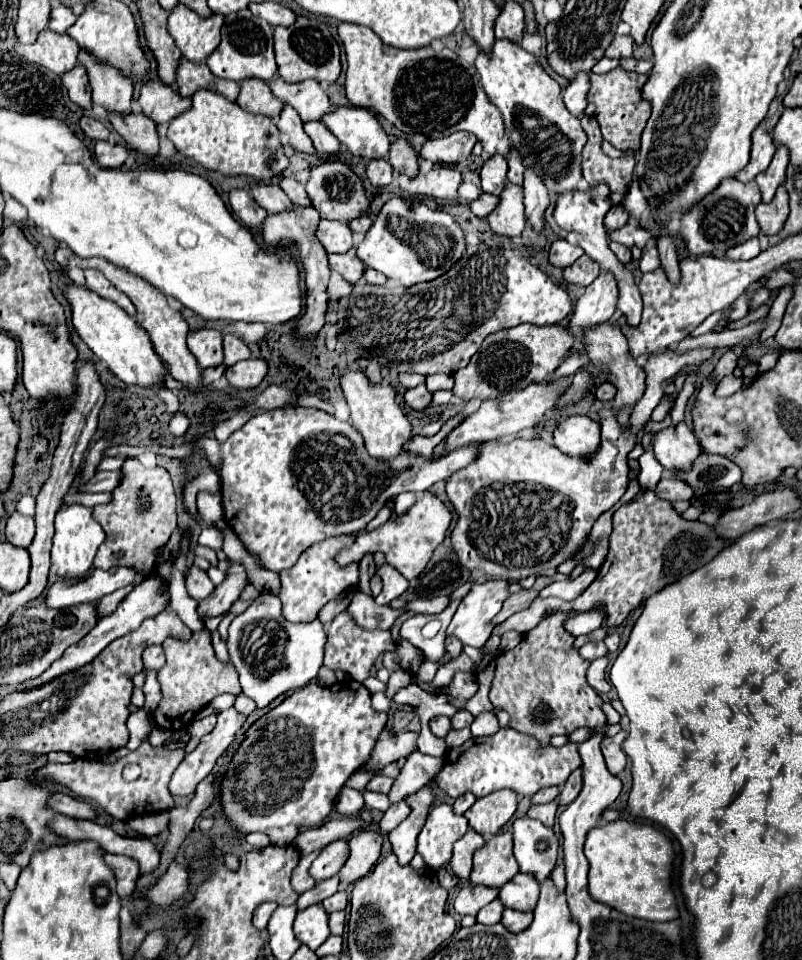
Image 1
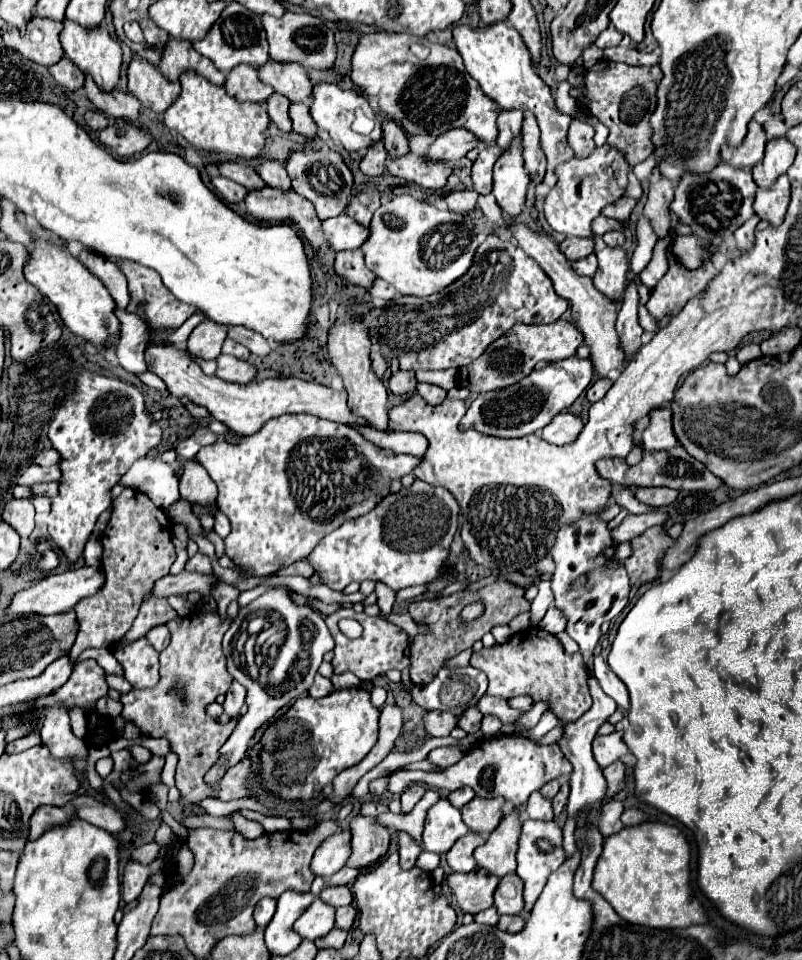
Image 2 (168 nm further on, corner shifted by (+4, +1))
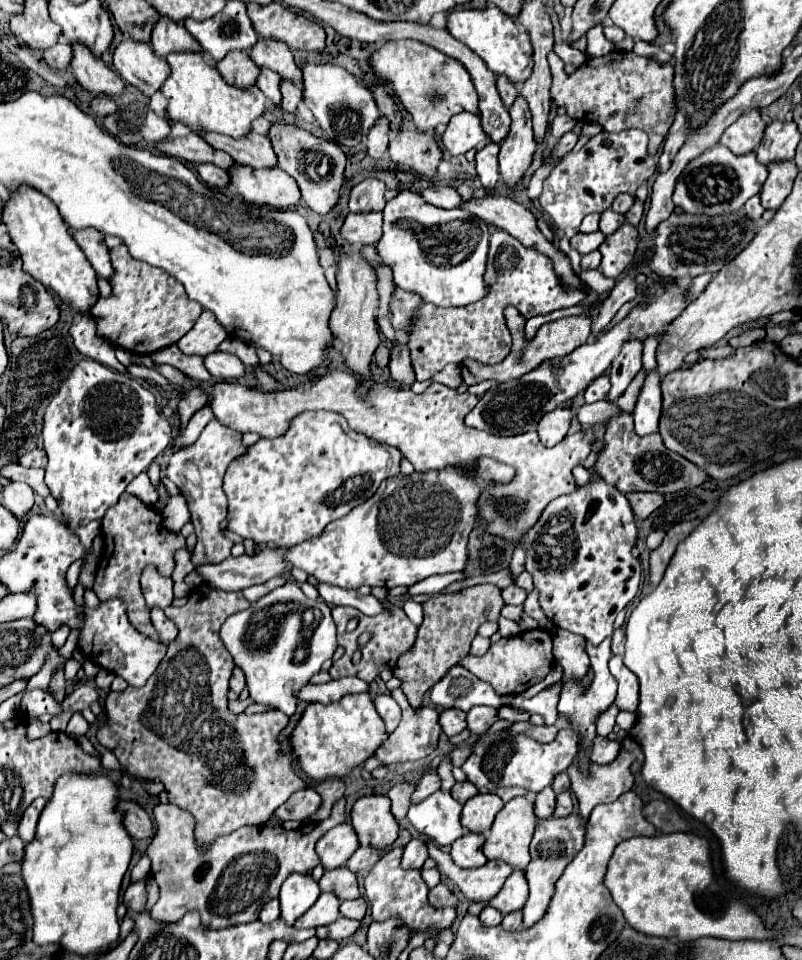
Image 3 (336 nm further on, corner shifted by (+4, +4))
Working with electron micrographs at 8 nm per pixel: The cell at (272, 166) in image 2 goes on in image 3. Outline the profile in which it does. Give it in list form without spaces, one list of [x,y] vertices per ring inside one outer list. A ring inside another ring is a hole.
[[[204,133],[202,135],[214,149],[222,149],[232,155],[232,159],[240,165],[248,165],[252,169],[272,169],[278,165],[276,153],[272,151],[272,143],[266,135],[250,133],[244,139],[232,139],[228,135]]]

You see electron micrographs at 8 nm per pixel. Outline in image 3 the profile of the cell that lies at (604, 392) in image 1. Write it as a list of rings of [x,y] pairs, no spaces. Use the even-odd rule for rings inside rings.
[[[600,375],[598,379],[594,379],[594,381],[588,385],[588,389],[584,391],[584,399],[586,399],[586,403],[596,403],[596,401],[606,399],[606,395],[608,395],[608,387],[610,387],[610,379],[608,379],[608,375]]]

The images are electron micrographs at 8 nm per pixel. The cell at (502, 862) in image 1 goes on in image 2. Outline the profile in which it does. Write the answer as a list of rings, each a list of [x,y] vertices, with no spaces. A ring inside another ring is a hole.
[[[518,812],[506,814],[494,828],[490,838],[474,850],[474,858],[480,868],[486,868],[494,876],[506,876],[516,870],[516,852],[522,820]]]

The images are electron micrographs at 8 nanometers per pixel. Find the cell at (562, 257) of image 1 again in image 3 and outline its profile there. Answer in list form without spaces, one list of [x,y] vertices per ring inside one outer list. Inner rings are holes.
[[[596,231],[596,233],[576,233],[576,235],[570,239],[570,245],[572,245],[572,249],[576,249],[580,255],[586,255],[586,253],[596,251],[604,239],[606,239],[606,237],[604,237],[600,231]]]

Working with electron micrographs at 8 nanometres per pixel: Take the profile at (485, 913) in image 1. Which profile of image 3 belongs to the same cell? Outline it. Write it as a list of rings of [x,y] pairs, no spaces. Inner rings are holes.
[[[486,905],[486,907],[482,909],[482,913],[480,913],[480,921],[482,921],[486,927],[500,925],[500,921],[502,921],[502,913],[500,913],[500,911],[496,911],[494,907]]]

